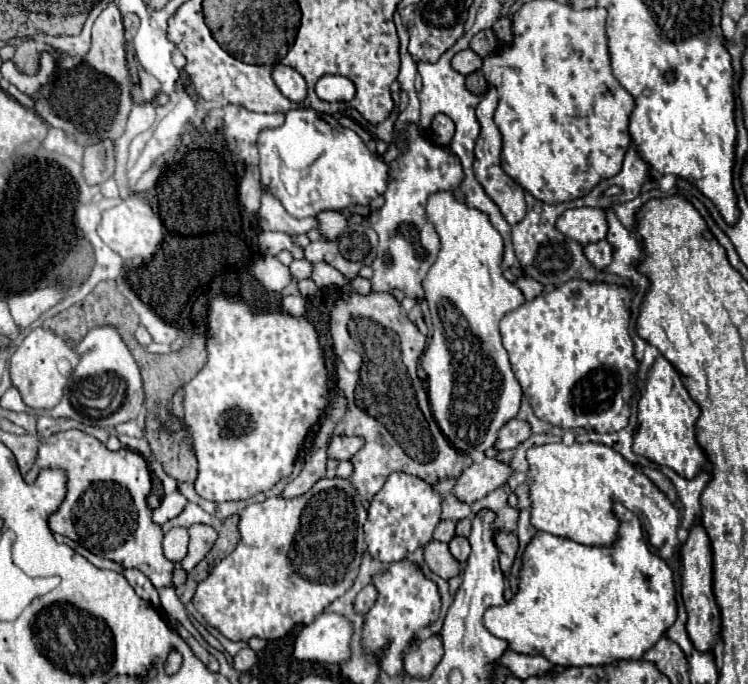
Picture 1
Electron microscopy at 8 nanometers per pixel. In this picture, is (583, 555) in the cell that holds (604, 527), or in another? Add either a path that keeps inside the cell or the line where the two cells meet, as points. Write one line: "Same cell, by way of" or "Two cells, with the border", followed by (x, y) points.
Two cells, with the border (563, 537), (570, 538), (570, 540), (585, 544), (586, 546), (607, 546), (609, 543), (614, 542), (619, 522), (611, 511), (614, 502), (616, 502)

